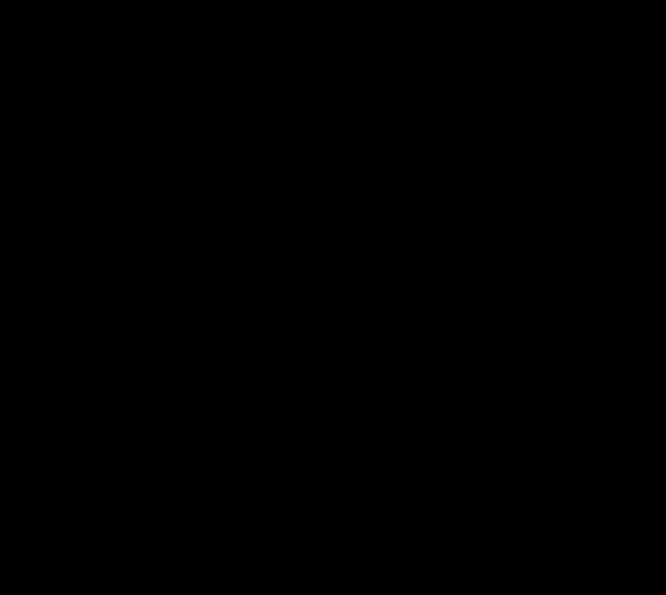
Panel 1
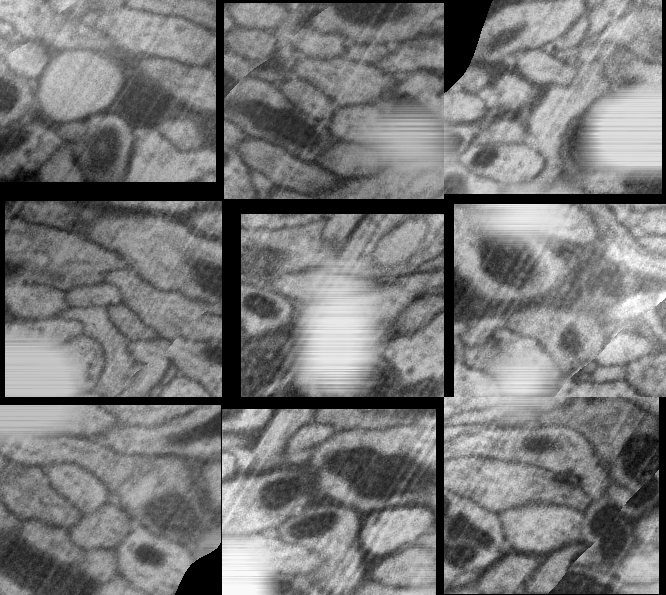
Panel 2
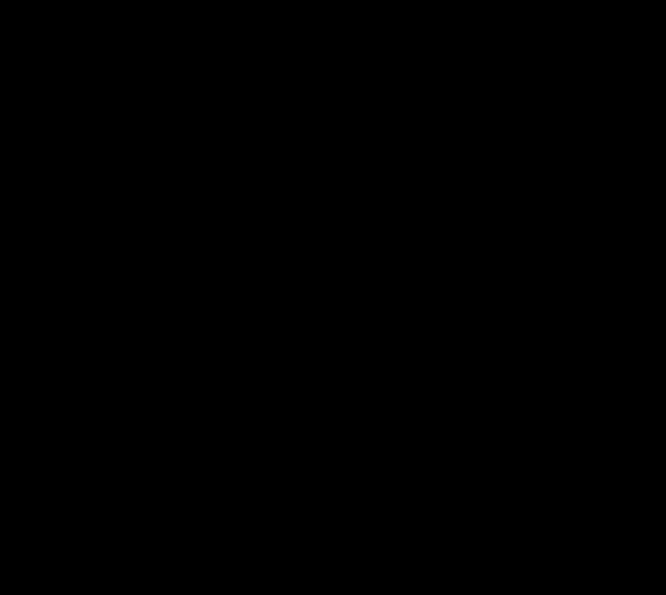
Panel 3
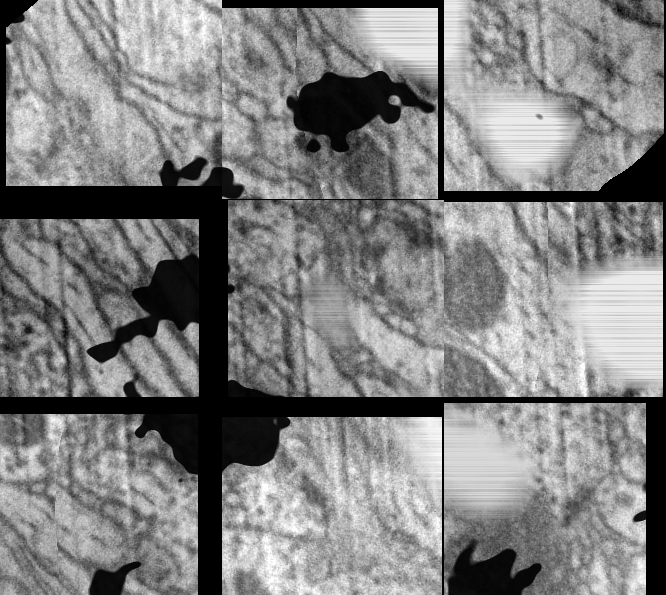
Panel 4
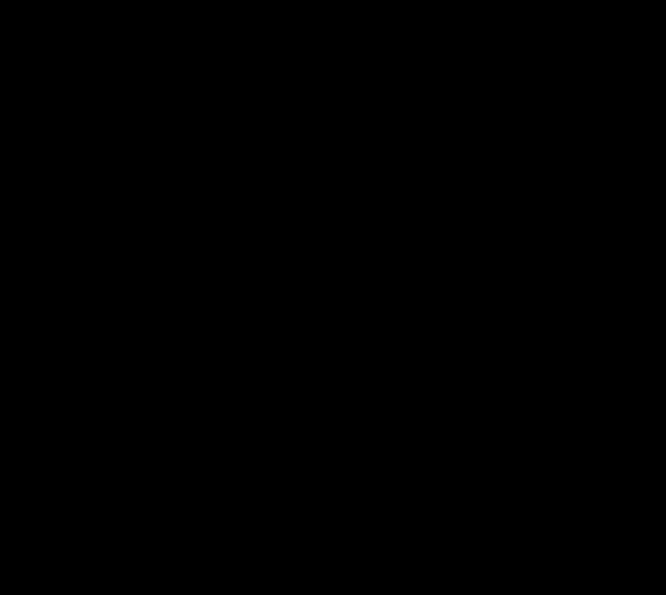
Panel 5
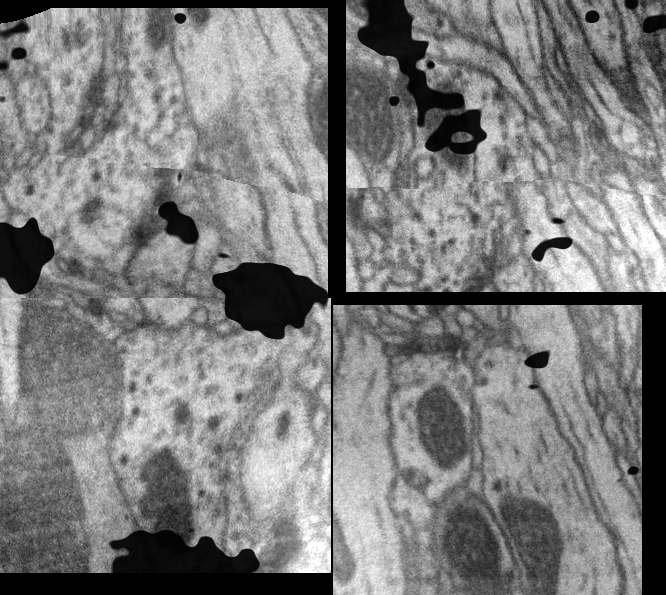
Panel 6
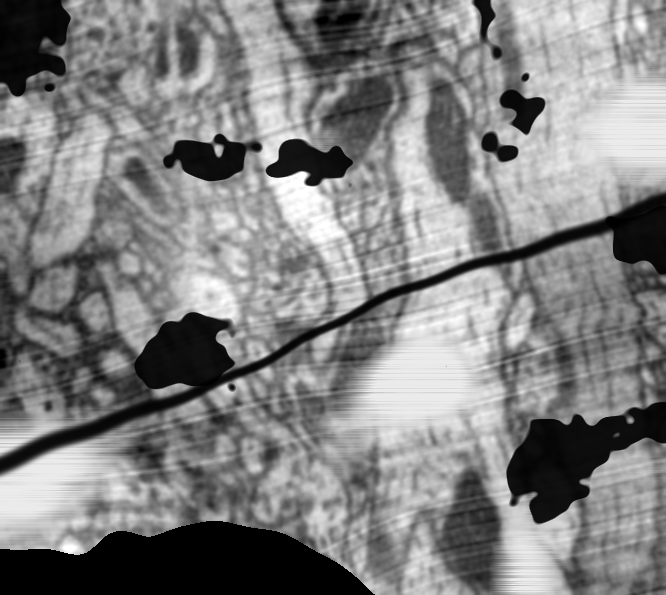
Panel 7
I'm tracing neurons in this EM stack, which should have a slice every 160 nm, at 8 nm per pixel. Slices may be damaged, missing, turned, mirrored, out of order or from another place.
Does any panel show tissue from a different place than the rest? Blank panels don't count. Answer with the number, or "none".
2

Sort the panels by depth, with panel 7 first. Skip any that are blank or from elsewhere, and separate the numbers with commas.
7, 6, 4

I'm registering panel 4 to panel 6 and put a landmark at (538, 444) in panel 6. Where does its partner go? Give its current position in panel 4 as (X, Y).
(528, 306)

